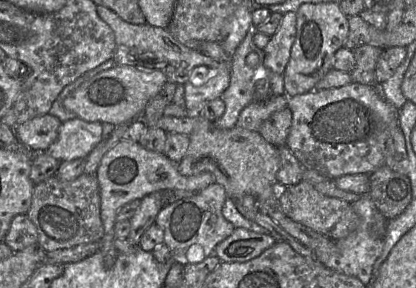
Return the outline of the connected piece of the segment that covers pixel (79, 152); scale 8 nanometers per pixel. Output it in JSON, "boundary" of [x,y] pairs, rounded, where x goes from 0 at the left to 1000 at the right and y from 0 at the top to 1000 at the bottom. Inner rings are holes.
{"boundary":[[[183,406],[147,427],[139,476],[111,531],[142,559],[207,549],[245,486],[245,427]]]}

